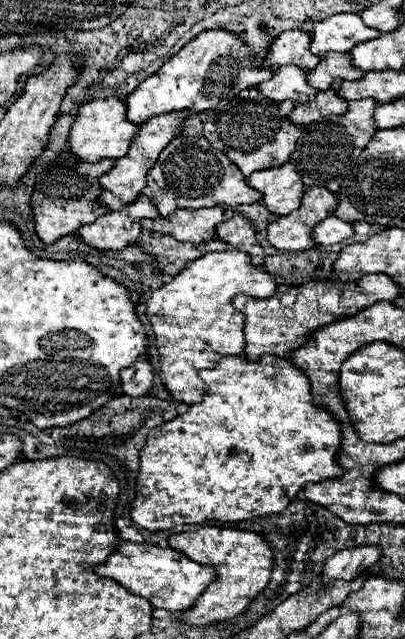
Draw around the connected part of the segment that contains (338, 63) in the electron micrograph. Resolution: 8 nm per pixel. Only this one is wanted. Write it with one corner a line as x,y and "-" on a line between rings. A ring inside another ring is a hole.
325,53
321,63
315,67
315,71
311,71
309,81
311,81
311,85
315,85
315,89
325,91
333,85
333,79
341,77
341,79
353,81
363,75
365,75
365,71
351,65
349,53

